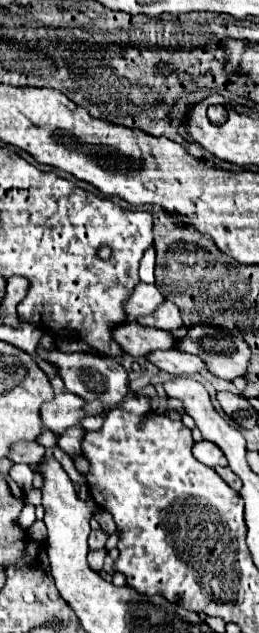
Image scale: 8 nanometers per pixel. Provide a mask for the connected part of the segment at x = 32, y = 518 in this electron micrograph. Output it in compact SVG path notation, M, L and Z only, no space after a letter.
M26 504L24 506L24 510L22 510L22 516L18 518L18 522L20 522L20 526L26 530L26 528L30 528L34 522L36 522L36 508L32 506L32 504Z

